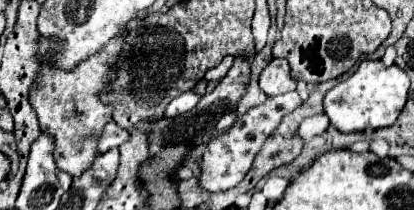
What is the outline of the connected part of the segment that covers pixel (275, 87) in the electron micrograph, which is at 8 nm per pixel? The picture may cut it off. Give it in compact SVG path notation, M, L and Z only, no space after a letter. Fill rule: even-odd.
M274 57L262 69L258 83L266 95L280 95L284 91L296 89L296 81L290 77L286 59L274 59Z

